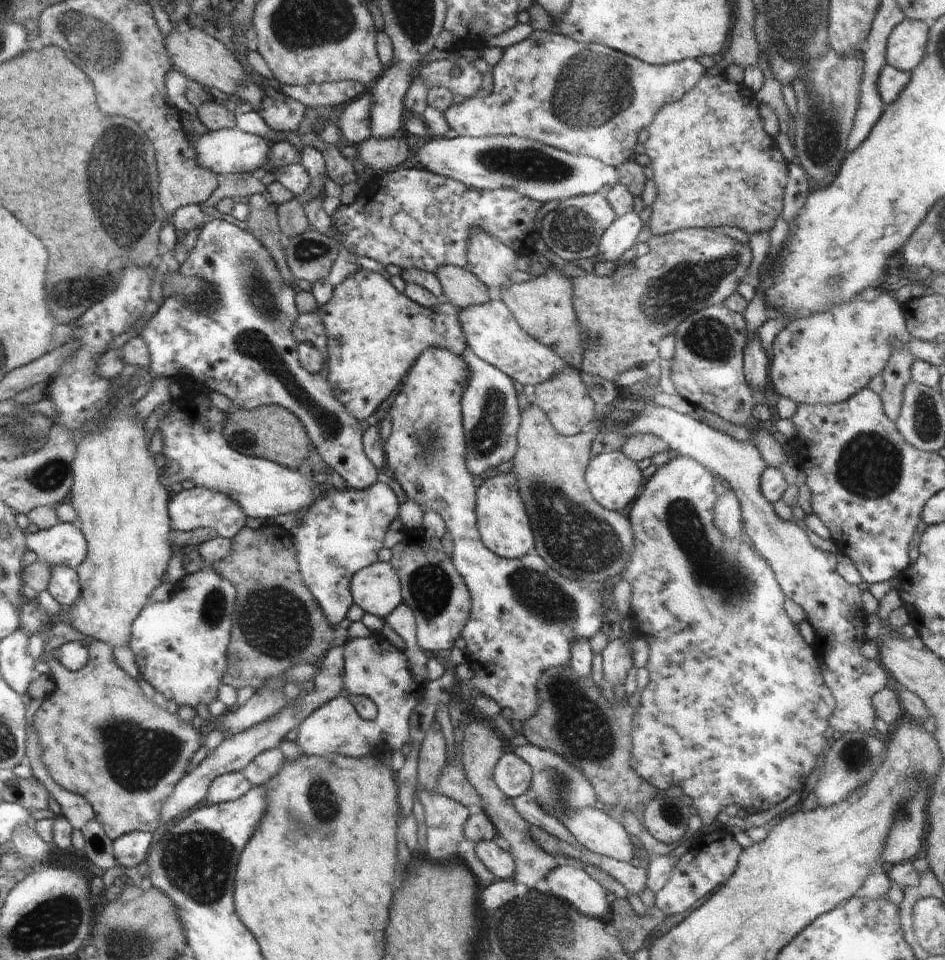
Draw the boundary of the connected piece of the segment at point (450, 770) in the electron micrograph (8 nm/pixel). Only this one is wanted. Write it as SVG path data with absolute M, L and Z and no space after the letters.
M456 750L452 764L450 766L445 765L443 768L436 790L437 794L454 799L466 808L483 806L481 796L466 776L462 760L456 756Z

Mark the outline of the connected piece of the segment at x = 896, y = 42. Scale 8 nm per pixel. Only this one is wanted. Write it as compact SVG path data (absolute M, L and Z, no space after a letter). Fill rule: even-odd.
M905 18L889 34L886 47L887 64L910 74L920 64L929 37L924 22Z

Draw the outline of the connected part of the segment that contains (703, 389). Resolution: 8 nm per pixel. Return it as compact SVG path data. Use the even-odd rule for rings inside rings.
M710 305L687 316L675 330L675 356L679 372L671 375L676 393L692 404L708 410L737 424L747 427L751 433L762 424L752 415L757 404L766 404L764 389L756 389L747 383L743 371L743 352L749 332L742 314L724 305Z

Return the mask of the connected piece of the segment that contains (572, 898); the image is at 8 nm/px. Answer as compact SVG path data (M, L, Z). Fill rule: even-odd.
M559 862L545 878L550 894L567 900L581 913L608 922L611 903L606 898L608 888L584 871L584 868Z

